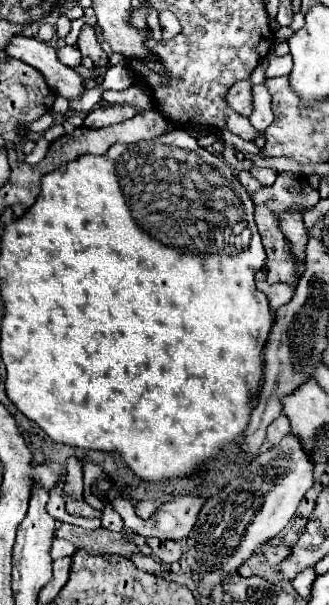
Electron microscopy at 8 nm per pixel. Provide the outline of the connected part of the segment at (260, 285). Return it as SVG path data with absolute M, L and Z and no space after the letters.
M259 269L259 271L257 271L257 277L255 277L255 281L257 281L257 289L263 291L263 293L267 295L269 305L271 305L271 309L275 311L275 309L279 309L281 305L285 305L287 301L291 301L295 289L293 289L291 285L269 285L265 275L267 275L265 269Z

